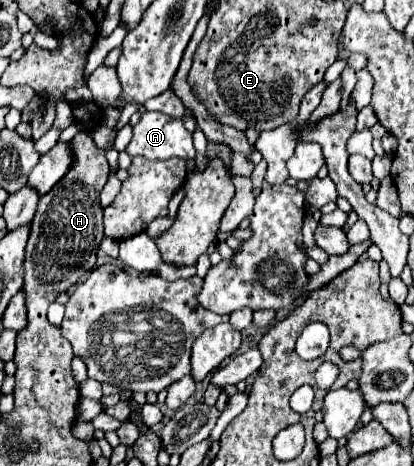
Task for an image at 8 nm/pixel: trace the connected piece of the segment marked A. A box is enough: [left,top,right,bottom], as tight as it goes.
[126,112,196,160]

